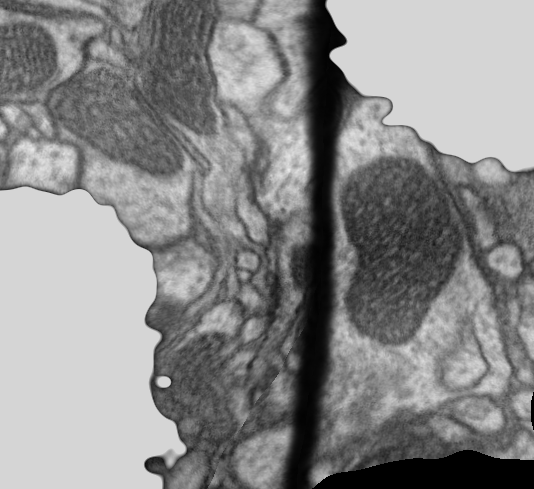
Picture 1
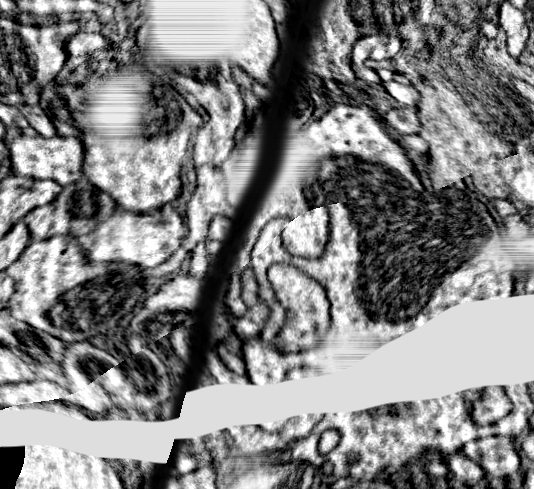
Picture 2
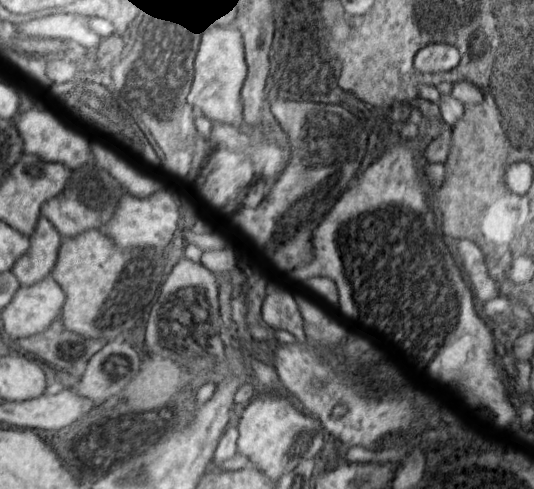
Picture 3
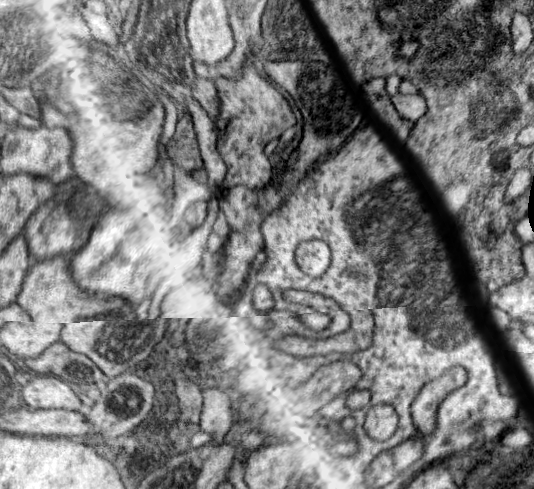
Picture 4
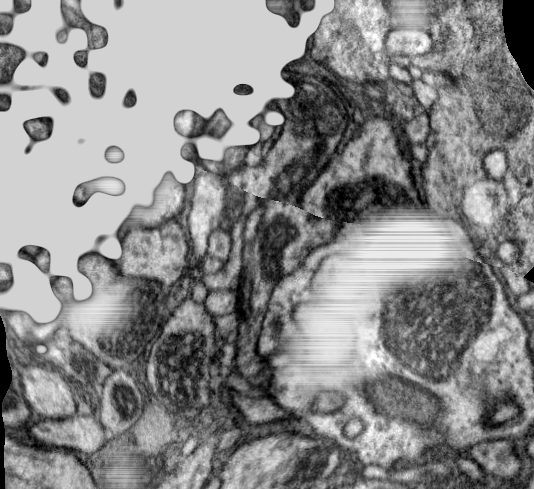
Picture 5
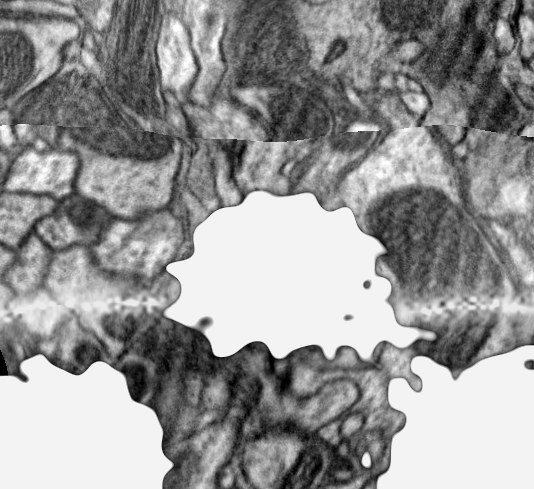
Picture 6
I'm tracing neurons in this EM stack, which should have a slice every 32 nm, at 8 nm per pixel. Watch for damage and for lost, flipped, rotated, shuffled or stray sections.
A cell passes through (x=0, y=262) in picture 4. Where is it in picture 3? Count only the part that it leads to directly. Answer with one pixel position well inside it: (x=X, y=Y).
(x=33, y=267)

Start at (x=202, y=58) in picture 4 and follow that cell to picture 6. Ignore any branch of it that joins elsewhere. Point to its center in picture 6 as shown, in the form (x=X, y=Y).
(x=177, y=64)

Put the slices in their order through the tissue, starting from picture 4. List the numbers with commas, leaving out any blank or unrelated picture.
4, 6, 1, 2, 5, 3

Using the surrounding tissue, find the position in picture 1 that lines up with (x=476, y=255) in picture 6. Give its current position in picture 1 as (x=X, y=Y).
(x=443, y=221)

